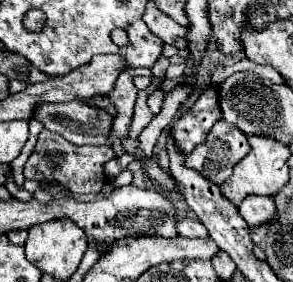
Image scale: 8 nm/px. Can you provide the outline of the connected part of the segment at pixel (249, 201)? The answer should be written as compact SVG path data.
M248 195L238 205L238 211L240 211L242 219L250 227L274 219L274 203L272 203L272 199L270 197L262 197L262 195Z

